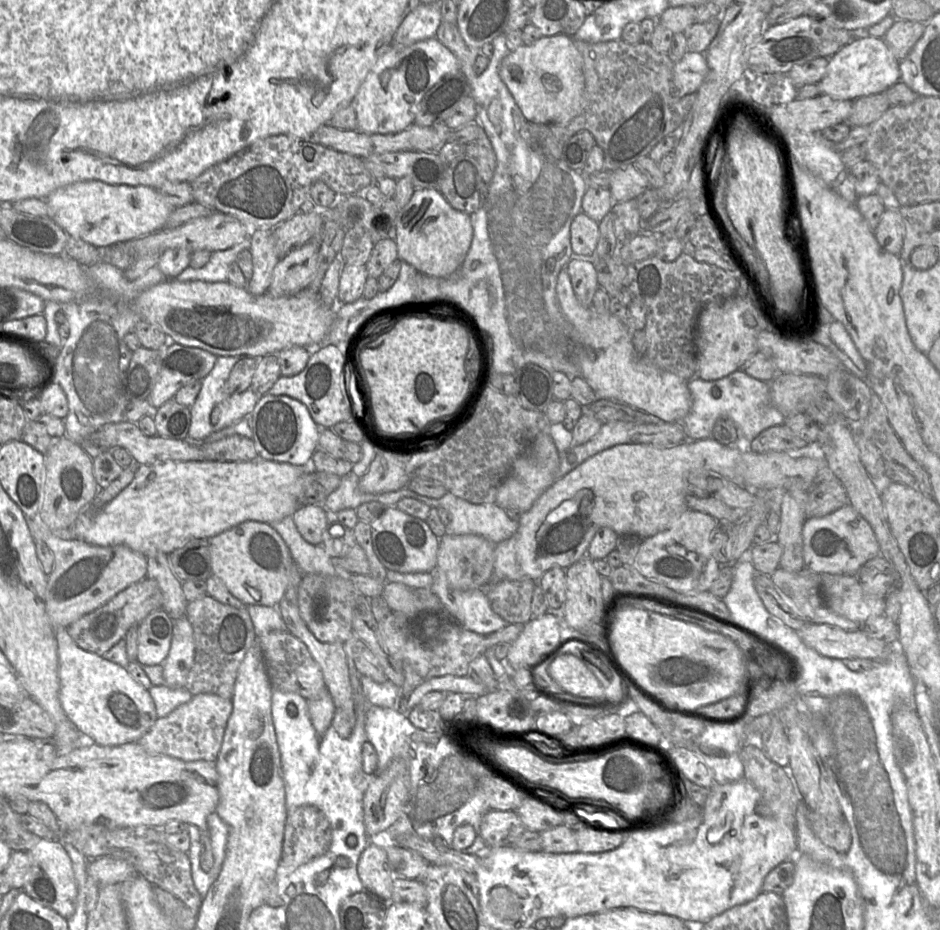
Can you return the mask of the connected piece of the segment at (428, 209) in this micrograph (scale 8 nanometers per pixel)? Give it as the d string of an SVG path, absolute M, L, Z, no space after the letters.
M417 189L395 219L398 258L422 274L446 277L463 263L473 238L471 216L453 208L438 189Z

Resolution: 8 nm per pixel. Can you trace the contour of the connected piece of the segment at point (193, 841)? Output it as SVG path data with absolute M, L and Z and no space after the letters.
M213 812L206 817L206 829L185 824L190 837L186 854L191 863L194 886L203 898L217 879L225 858L228 827Z

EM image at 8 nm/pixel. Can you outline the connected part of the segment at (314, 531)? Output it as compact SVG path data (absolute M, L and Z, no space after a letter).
M307 504L292 515L300 534L311 544L322 542L323 532L329 525L326 513L322 504Z

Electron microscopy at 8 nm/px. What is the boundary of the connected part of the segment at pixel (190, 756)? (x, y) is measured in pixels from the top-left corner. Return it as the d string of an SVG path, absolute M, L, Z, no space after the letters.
M215 694L193 696L188 702L178 706L167 716L157 719L137 743L146 752L154 755L169 756L182 761L205 760L215 762L231 711L230 699Z

